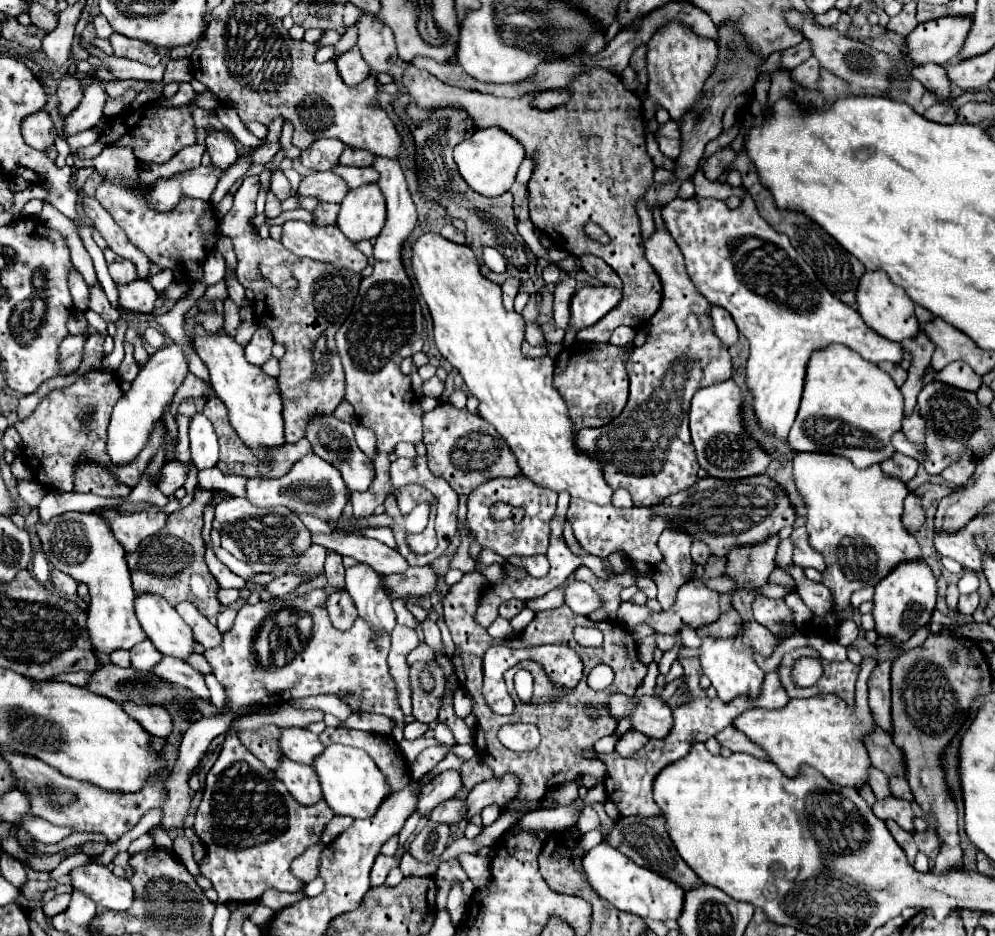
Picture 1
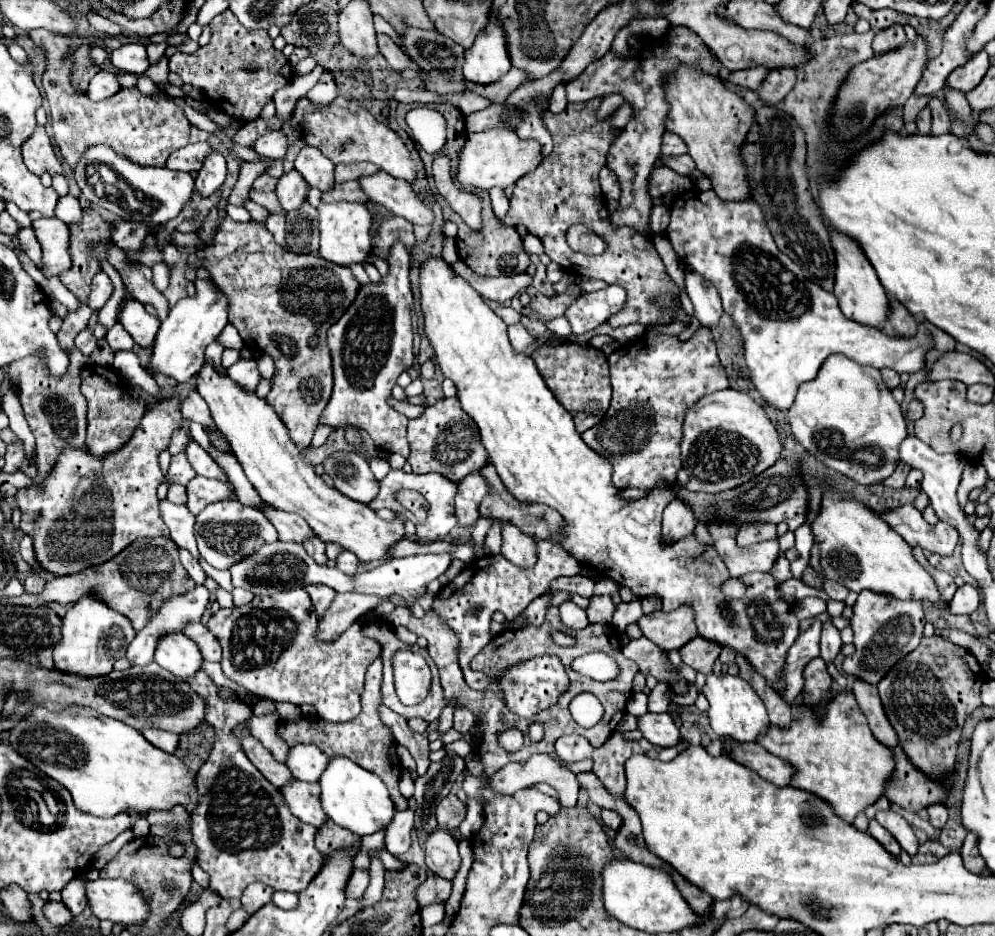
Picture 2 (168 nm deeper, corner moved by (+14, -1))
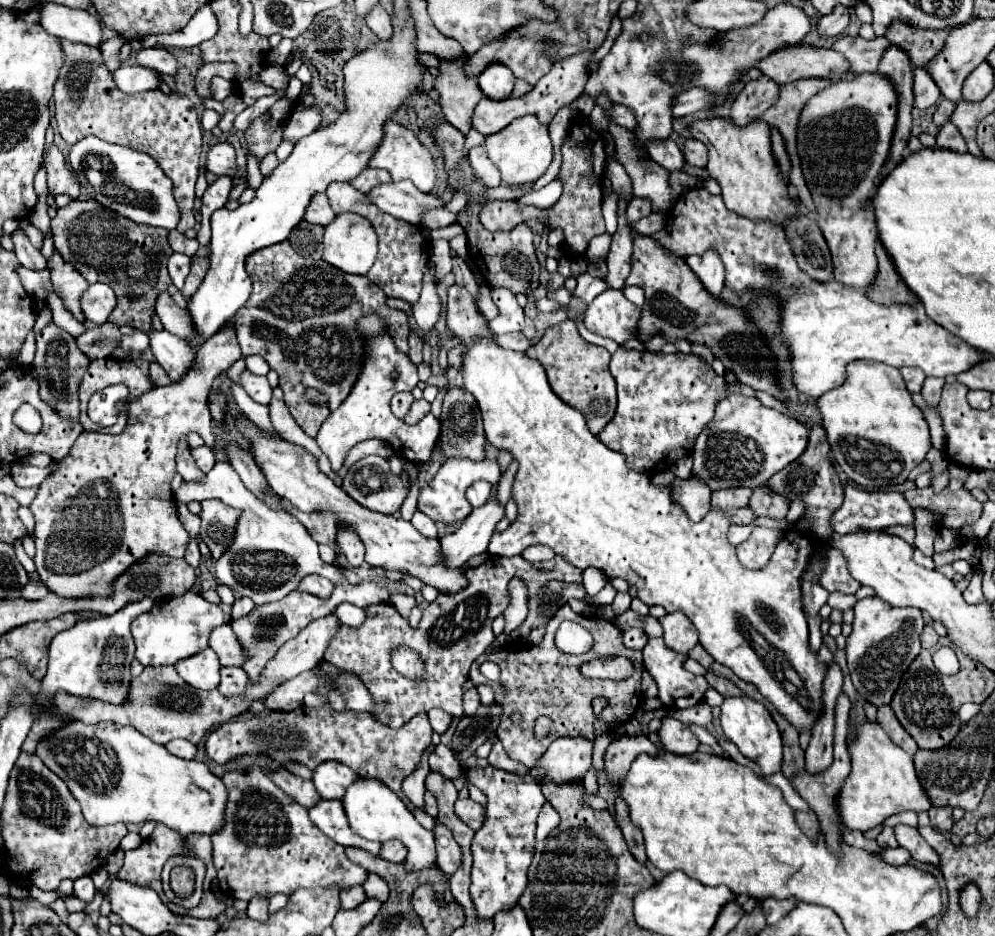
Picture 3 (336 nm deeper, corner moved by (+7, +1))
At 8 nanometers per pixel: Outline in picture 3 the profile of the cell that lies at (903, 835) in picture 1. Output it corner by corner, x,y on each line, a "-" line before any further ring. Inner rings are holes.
883,827
883,831
877,837
877,843
879,843
881,849
893,849
893,847
897,847
897,839
895,839
893,829
891,827

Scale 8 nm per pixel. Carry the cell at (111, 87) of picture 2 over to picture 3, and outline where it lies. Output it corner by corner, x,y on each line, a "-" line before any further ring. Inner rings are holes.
121,65
113,75
117,81
117,87
123,93
153,91
153,89
159,89
159,83
163,81
163,75
159,75
153,69
145,69
141,65

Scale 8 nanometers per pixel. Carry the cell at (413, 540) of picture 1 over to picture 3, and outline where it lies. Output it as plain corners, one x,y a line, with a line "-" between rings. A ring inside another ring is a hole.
377,315
363,317
359,321
359,329
367,337
365,363
363,363
361,375
359,375
357,385
353,387
351,395
321,425
321,429
315,437
319,449
327,455
333,471
339,471
343,467
347,453
353,445
367,441
367,439
381,439
381,441
389,443
397,455
405,457
411,463
427,463
433,457
433,451
435,451
435,445
439,439
439,420
429,412
421,420
421,423
407,425
403,419
397,419
389,407
389,399
397,391
413,391
415,389
415,385
419,383
417,365
413,365
407,355
397,353
397,349
393,349
393,341
389,341
383,321

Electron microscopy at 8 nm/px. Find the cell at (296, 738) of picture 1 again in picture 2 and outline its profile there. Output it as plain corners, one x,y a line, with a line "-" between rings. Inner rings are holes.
294,745
288,751
286,765
296,779
304,779
308,783
318,781
318,775
326,769
326,755
314,745

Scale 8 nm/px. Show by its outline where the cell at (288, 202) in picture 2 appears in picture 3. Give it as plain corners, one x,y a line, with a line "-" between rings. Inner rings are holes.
327,195
313,197
313,201
309,203
309,209
305,213
305,221
313,223
313,225
321,225
321,227
327,227
331,221
335,221
335,213
329,207

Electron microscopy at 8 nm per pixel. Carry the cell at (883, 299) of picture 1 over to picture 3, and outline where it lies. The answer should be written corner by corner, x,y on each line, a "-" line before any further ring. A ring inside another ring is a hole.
861,73
855,75
853,81
841,79
837,83
831,83
827,89
809,99
799,115
797,153
803,167
803,177
817,207
817,225
823,231
823,237
831,251
835,279
849,287
863,285
863,289
869,289
873,281
871,279
873,271
877,273
877,259
875,259
877,227
869,199
871,189
875,187
875,177
879,175
889,155
895,121
897,121
897,93
893,83
879,73

